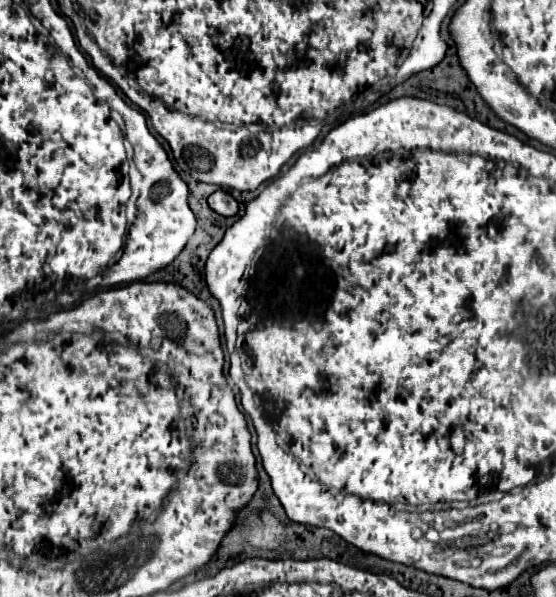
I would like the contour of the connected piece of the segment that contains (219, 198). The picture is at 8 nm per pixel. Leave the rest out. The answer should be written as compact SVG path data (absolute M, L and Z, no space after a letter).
M218 190L214 194L210 194L208 198L208 204L214 212L218 212L220 216L236 216L238 214L238 202L234 200L232 194L224 192L224 190Z

